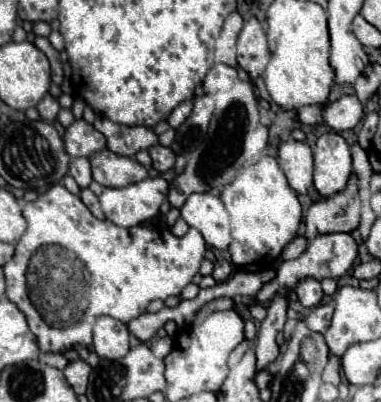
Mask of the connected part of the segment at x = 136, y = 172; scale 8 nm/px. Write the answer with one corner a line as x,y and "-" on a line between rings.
108,149
98,151
92,159
92,179
102,187
124,187
136,181
144,181
148,171
130,157
116,157

